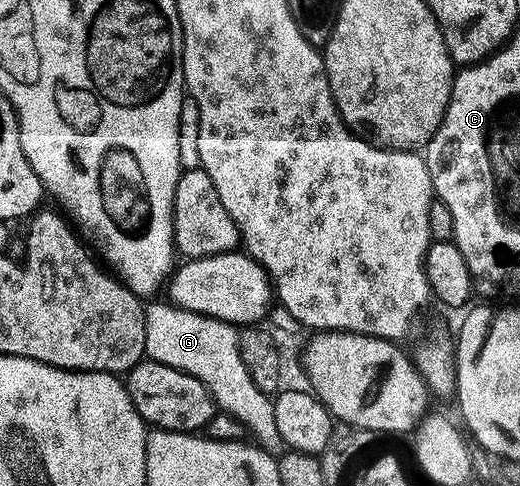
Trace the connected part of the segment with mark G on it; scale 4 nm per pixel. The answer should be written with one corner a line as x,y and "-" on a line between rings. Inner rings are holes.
165,300
152,302
148,303
145,311
145,323
147,324
145,358
150,362
174,366
177,370
195,376
195,380
202,382
207,388
207,392
211,392
214,402
217,403
218,411
235,416
235,420
242,422
251,438
253,434
252,441
256,445
274,456
284,454
287,447
283,436
279,436
279,427
275,425
273,398
264,394
259,388
255,388
255,380
251,380
251,372
247,372
247,364
243,364
238,327
234,326
232,322
224,322
206,314
196,314
190,310
184,310

